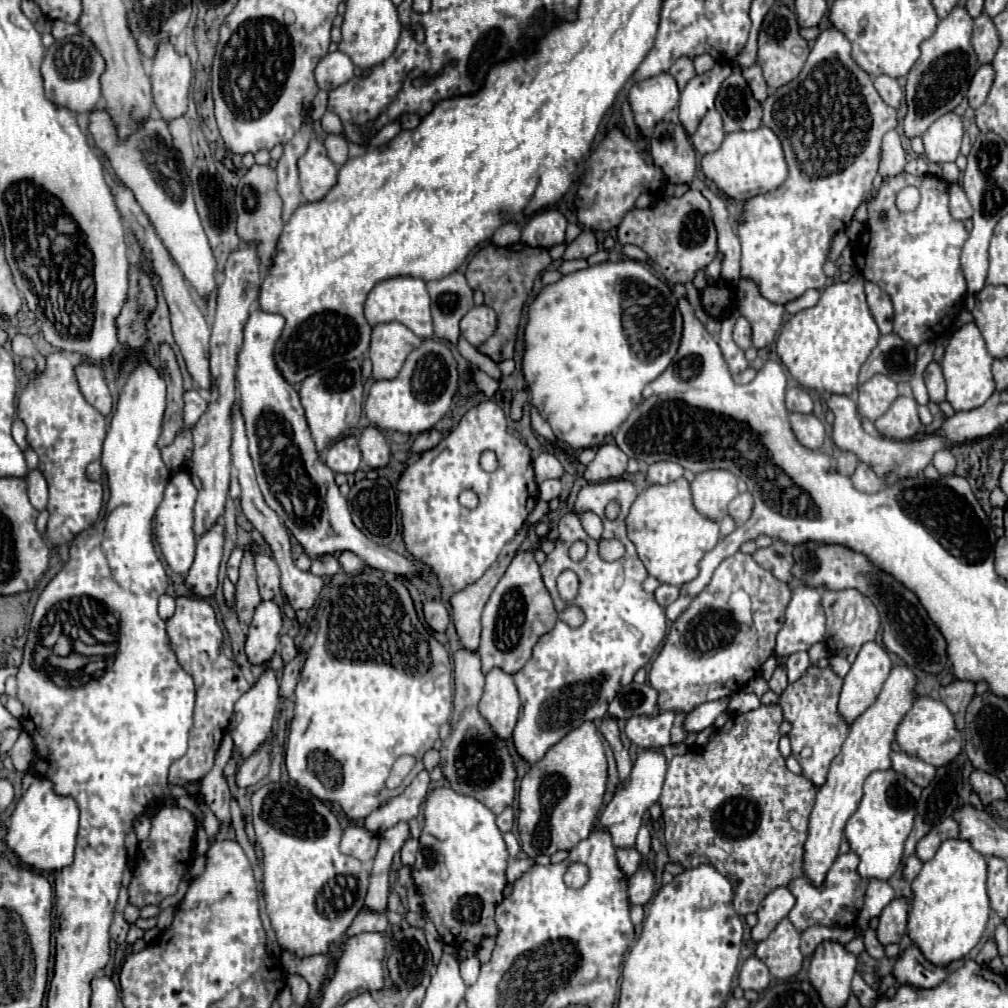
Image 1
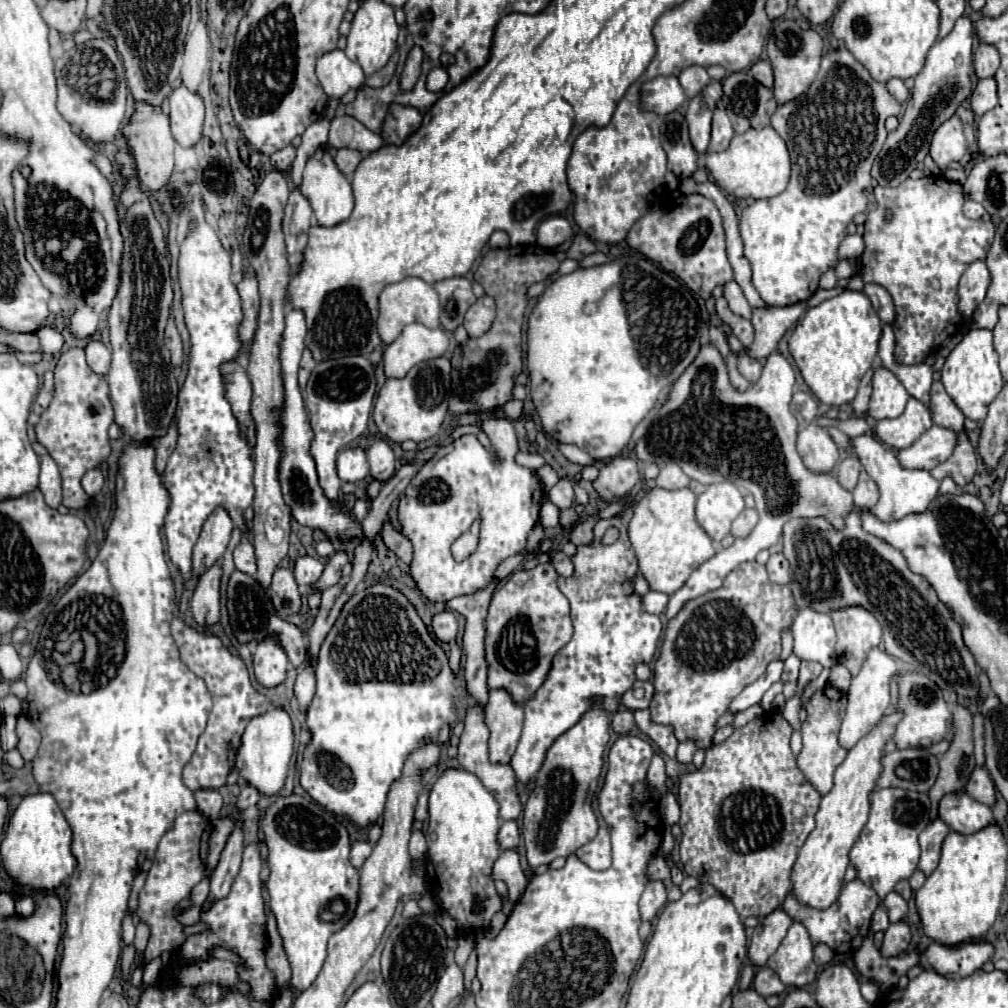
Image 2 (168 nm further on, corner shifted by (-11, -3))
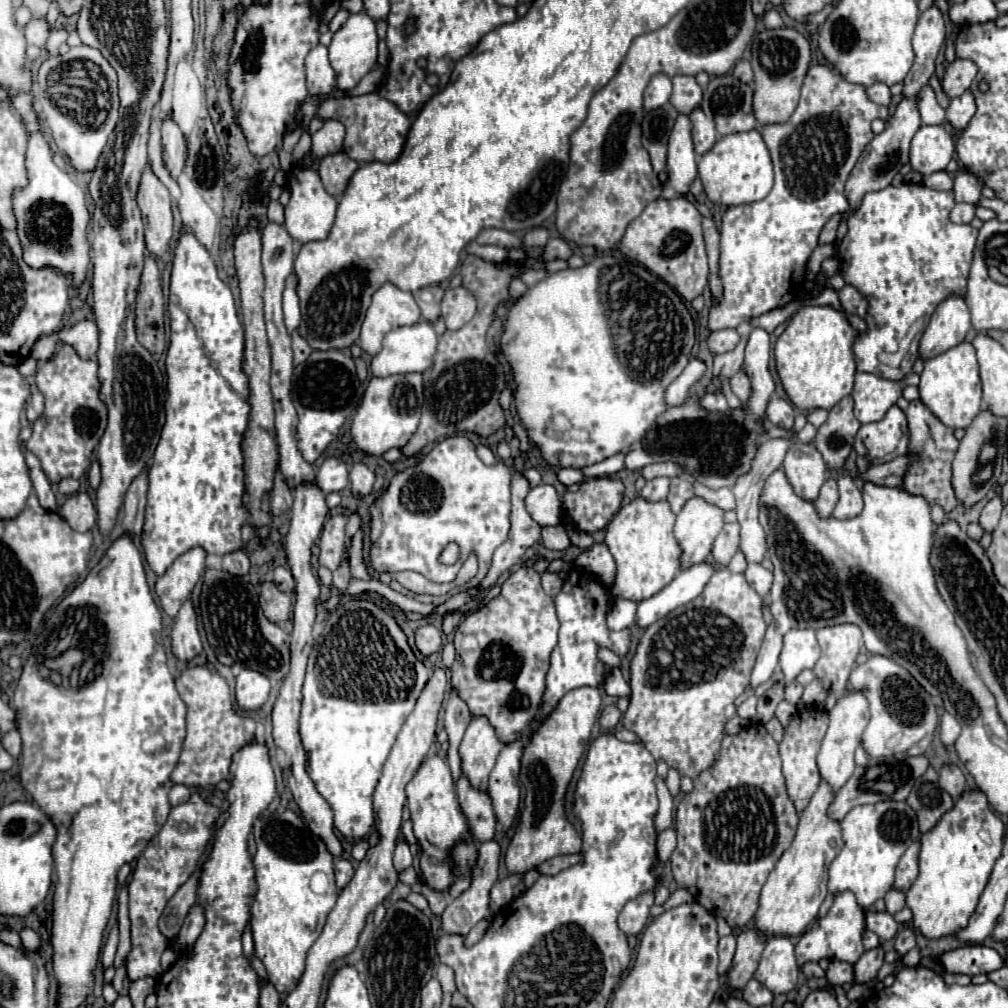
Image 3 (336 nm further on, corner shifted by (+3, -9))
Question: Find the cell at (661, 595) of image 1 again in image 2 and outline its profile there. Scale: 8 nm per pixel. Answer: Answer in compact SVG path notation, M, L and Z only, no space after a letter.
M649 591L649 593L643 597L643 609L645 609L647 613L661 615L661 613L665 613L665 609L667 609L667 601L669 601L669 595L659 593L659 591Z

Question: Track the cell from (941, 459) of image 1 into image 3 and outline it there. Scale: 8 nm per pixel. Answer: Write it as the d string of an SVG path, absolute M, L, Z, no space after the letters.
M911 401L909 409L905 411L909 423L909 453L917 455L911 461L903 475L901 489L909 491L911 495L921 495L929 505L941 505L945 513L957 507L957 499L951 487L951 461L959 447L959 441L953 435L953 429L943 425L921 401Z

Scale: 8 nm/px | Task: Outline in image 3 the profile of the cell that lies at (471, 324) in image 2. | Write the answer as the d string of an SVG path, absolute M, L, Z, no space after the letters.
M465 287L445 289L441 301L441 317L445 319L447 329L459 329L469 323L475 315L475 299Z

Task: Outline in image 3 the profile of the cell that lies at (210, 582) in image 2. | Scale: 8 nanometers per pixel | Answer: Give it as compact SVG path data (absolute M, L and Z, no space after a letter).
M185 601L177 613L171 631L171 651L179 661L191 661L201 653L201 639L197 633L197 617L191 601Z

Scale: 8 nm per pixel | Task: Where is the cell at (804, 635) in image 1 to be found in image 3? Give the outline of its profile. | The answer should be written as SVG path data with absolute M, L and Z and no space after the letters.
M791 629L785 639L783 639L783 651L781 651L781 657L779 657L779 667L785 675L785 683L793 683L795 677L805 671L805 669L813 669L813 665L817 663L819 659L819 643L817 643L817 637L815 637L815 631L813 629Z

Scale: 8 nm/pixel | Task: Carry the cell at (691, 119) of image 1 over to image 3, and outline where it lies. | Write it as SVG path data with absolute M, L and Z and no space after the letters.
M679 115L669 137L667 181L662 185L660 199L675 199L687 195L695 177L697 161L691 141L691 121L687 115Z

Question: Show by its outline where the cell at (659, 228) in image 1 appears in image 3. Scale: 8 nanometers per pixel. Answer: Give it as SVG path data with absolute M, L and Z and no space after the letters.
M685 197L677 199L657 199L649 203L643 213L629 223L619 249L623 255L639 261L651 273L665 279L679 295L687 301L699 297L707 285L707 253L703 243L703 229L701 229L701 213L697 207L687 201Z

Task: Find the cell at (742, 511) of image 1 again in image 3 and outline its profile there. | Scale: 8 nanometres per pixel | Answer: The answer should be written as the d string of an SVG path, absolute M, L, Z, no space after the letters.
M727 523L723 531L717 535L711 553L715 557L715 563L725 567L737 551L739 551L739 523Z

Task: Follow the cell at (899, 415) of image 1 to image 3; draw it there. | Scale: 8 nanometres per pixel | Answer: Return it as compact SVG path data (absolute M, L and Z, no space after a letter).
M893 405L881 421L861 425L855 435L855 451L873 465L887 463L905 455L909 447L909 429L905 413Z

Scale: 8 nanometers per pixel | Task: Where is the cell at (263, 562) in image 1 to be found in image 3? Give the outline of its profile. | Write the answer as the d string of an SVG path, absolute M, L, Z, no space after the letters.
M263 583L259 593L259 603L265 617L273 623L285 623L291 615L291 597L277 589L275 583Z

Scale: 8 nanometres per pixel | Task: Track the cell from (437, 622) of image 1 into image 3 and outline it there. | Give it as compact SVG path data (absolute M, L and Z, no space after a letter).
M423 625L415 633L415 645L421 655L429 657L441 651L441 631L433 625Z

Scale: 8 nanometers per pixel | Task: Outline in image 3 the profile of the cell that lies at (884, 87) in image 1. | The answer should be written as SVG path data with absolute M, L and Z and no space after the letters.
M875 83L871 87L865 89L869 99L873 99L873 103L877 105L889 105L891 103L891 93L889 93L889 87L883 85L883 83Z

